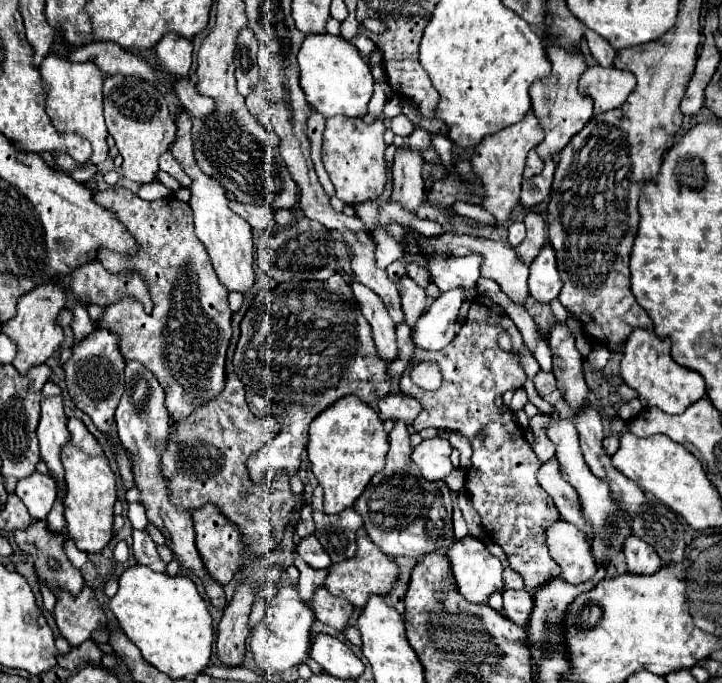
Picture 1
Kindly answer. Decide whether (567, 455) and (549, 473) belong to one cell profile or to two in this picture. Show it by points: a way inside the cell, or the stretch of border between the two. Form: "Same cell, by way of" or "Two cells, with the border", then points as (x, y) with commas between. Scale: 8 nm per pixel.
Two cells, with the border (556, 458), (560, 465), (561, 475), (565, 478), (565, 481), (573, 485), (578, 493), (582, 507), (582, 516), (594, 529), (593, 540), (590, 540)

